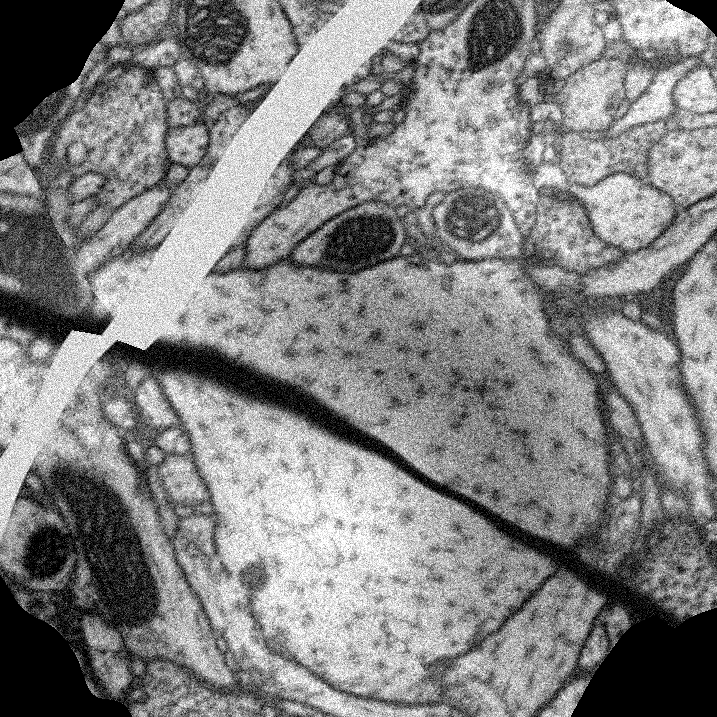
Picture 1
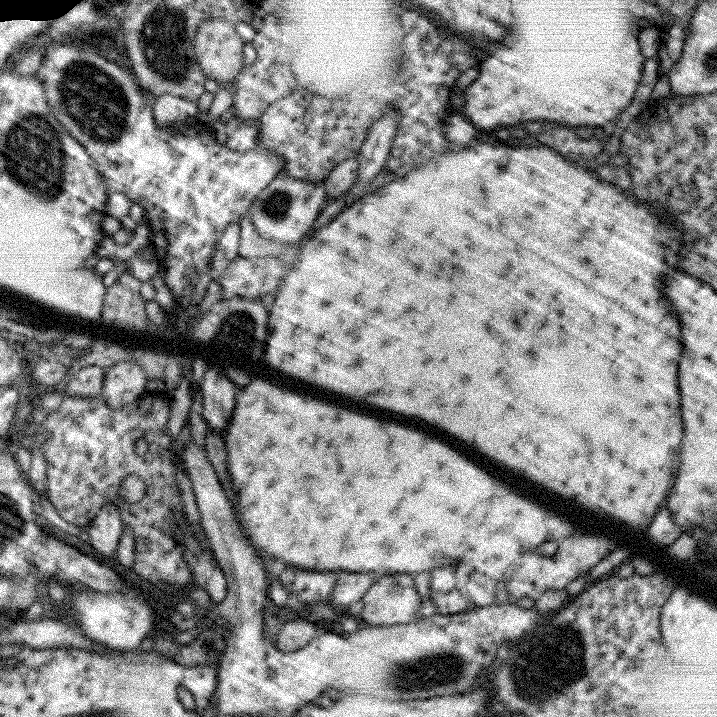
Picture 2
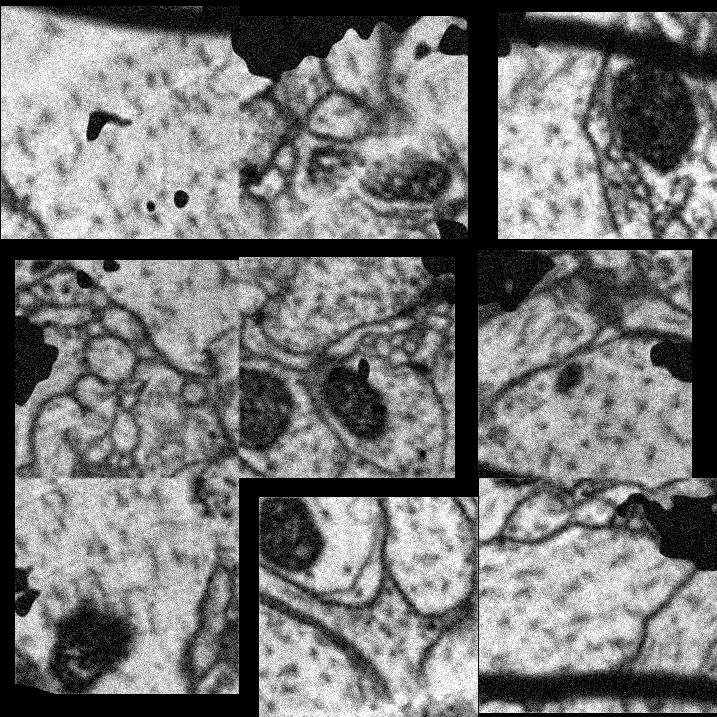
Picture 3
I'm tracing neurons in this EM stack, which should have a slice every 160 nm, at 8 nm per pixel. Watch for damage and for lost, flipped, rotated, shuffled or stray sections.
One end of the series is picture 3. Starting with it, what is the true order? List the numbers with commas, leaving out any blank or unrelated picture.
3, 1, 2

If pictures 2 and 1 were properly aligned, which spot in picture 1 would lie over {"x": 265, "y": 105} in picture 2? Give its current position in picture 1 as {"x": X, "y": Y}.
{"x": 554, "y": 167}

